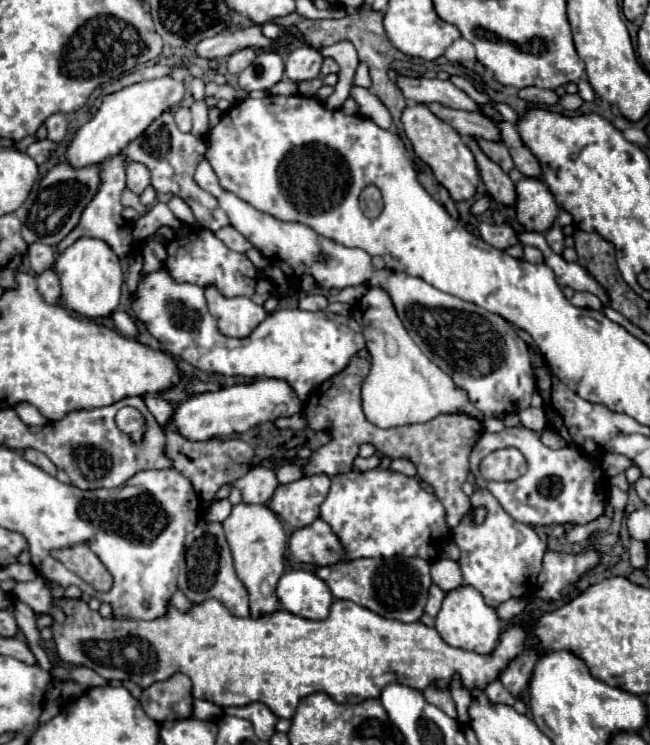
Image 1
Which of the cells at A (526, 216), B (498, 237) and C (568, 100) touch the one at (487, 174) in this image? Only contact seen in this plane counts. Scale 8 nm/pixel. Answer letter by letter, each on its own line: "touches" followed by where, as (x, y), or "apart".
A: touches (516, 195)
B: apart
C: apart

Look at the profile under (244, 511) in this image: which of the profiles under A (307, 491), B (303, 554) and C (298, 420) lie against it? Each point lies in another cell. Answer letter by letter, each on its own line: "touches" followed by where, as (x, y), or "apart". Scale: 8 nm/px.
A: touches (276, 514)
B: touches (287, 541)
C: apart

